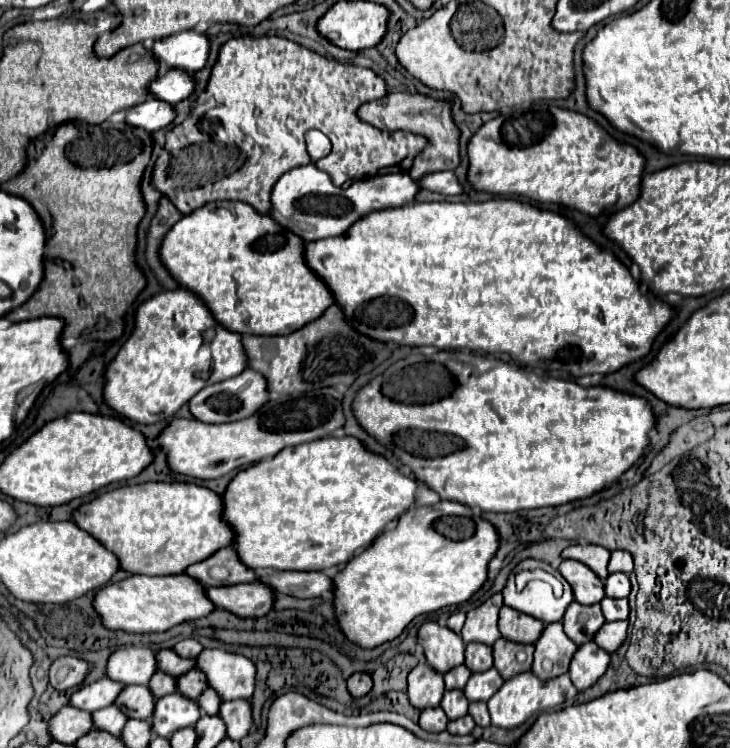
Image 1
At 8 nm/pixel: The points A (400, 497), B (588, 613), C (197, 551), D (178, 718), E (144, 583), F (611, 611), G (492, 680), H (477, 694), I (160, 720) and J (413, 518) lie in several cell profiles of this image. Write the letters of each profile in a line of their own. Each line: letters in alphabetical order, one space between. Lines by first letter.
A
B
C
D I
E
F
G H
J

